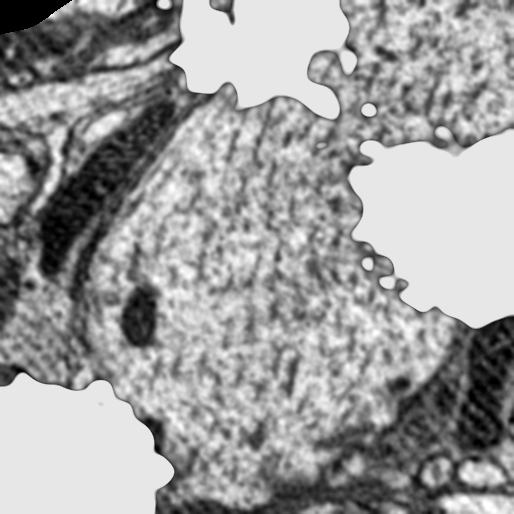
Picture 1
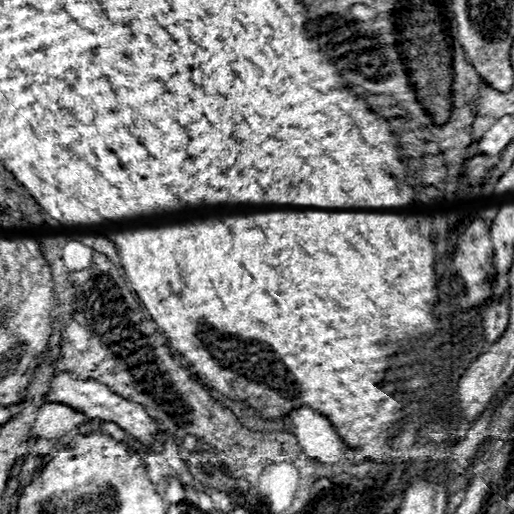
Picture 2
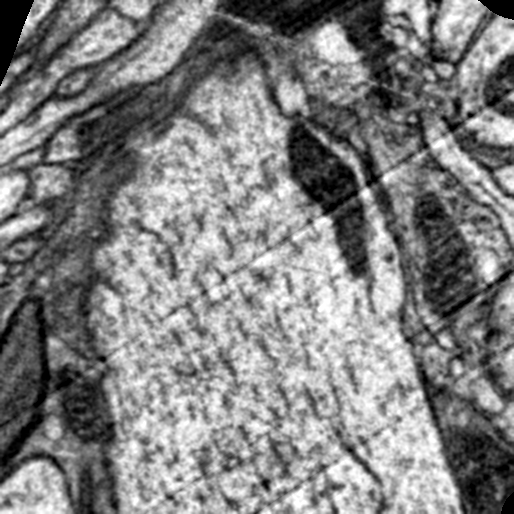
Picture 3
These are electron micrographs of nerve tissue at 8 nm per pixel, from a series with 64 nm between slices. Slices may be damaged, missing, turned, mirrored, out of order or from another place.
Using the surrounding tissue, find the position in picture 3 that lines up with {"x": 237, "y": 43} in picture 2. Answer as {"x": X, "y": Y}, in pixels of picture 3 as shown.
{"x": 172, "y": 459}

